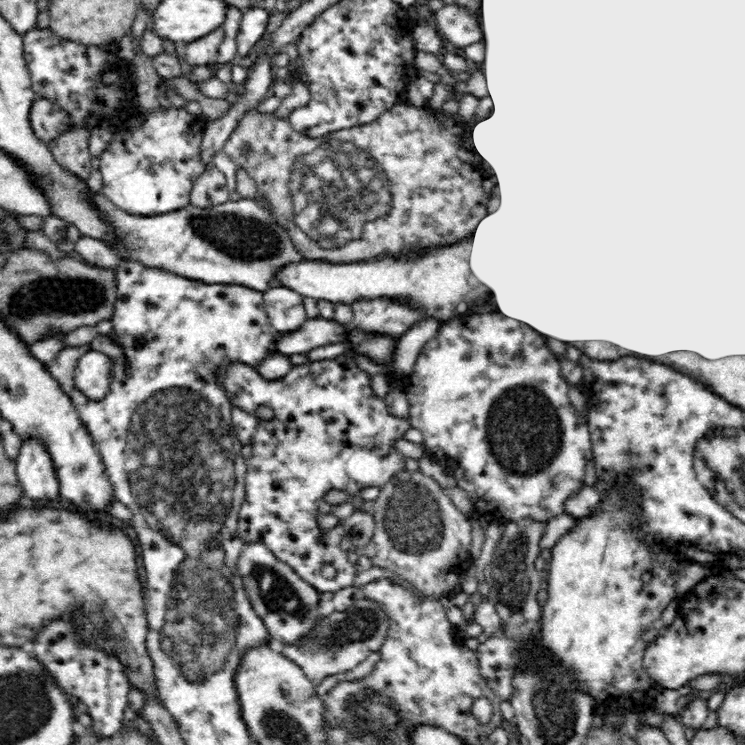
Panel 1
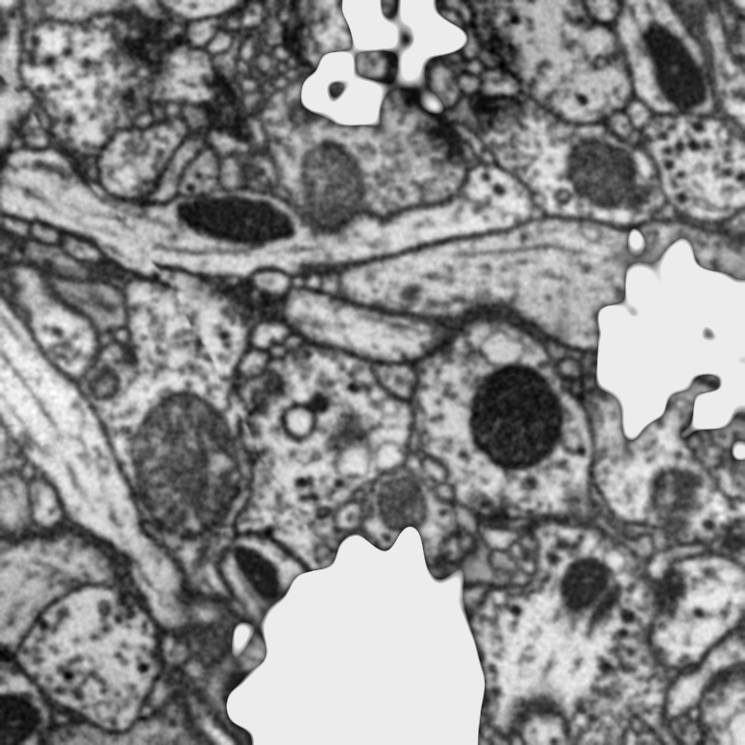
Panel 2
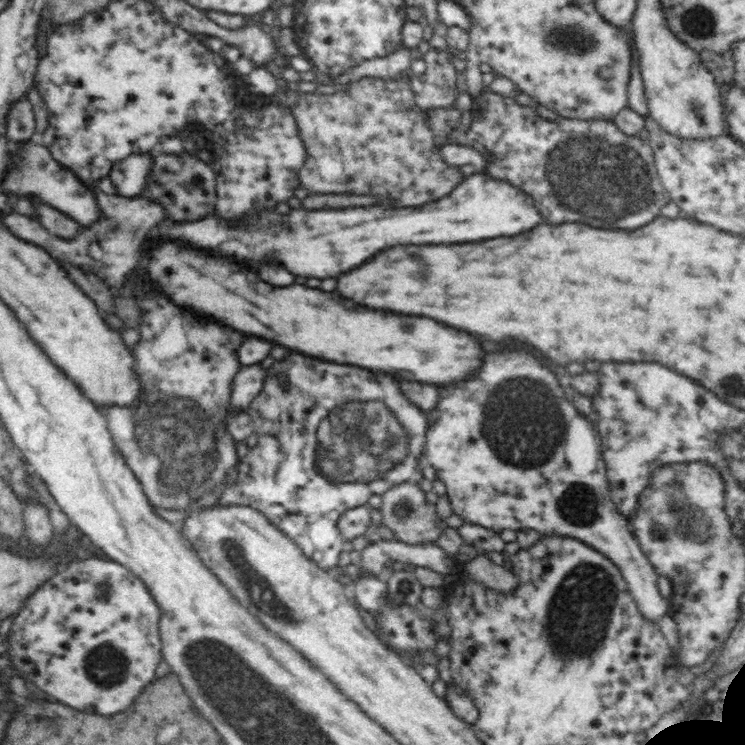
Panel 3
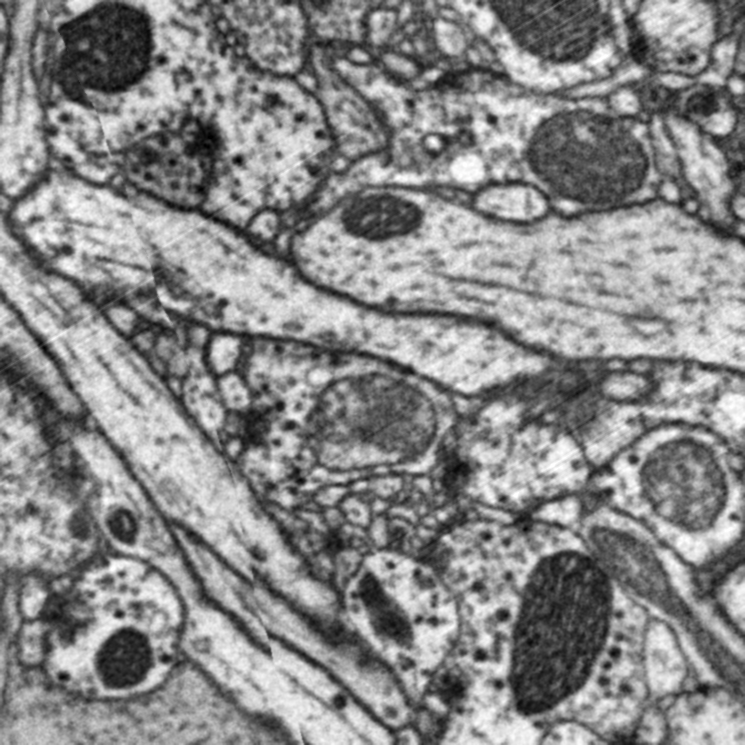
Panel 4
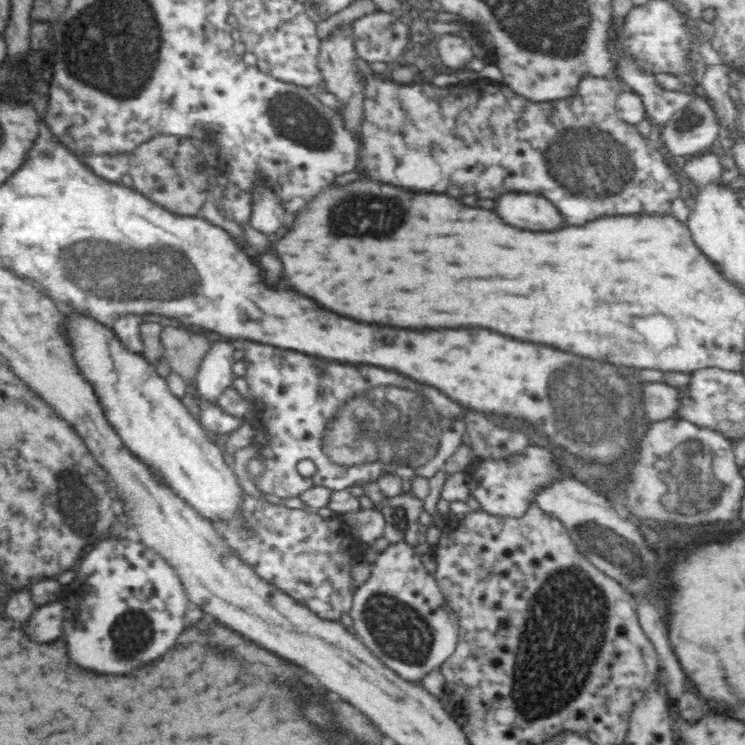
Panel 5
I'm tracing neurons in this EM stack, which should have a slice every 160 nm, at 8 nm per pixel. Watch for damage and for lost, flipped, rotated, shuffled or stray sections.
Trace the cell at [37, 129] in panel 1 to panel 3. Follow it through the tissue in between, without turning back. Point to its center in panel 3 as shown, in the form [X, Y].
[21, 120]

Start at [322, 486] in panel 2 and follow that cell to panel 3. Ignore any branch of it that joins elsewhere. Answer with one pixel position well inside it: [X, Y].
[332, 438]

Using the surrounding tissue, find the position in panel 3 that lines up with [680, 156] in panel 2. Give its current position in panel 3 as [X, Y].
[687, 166]

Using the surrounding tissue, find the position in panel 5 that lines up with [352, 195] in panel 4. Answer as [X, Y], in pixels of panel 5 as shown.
[355, 205]

